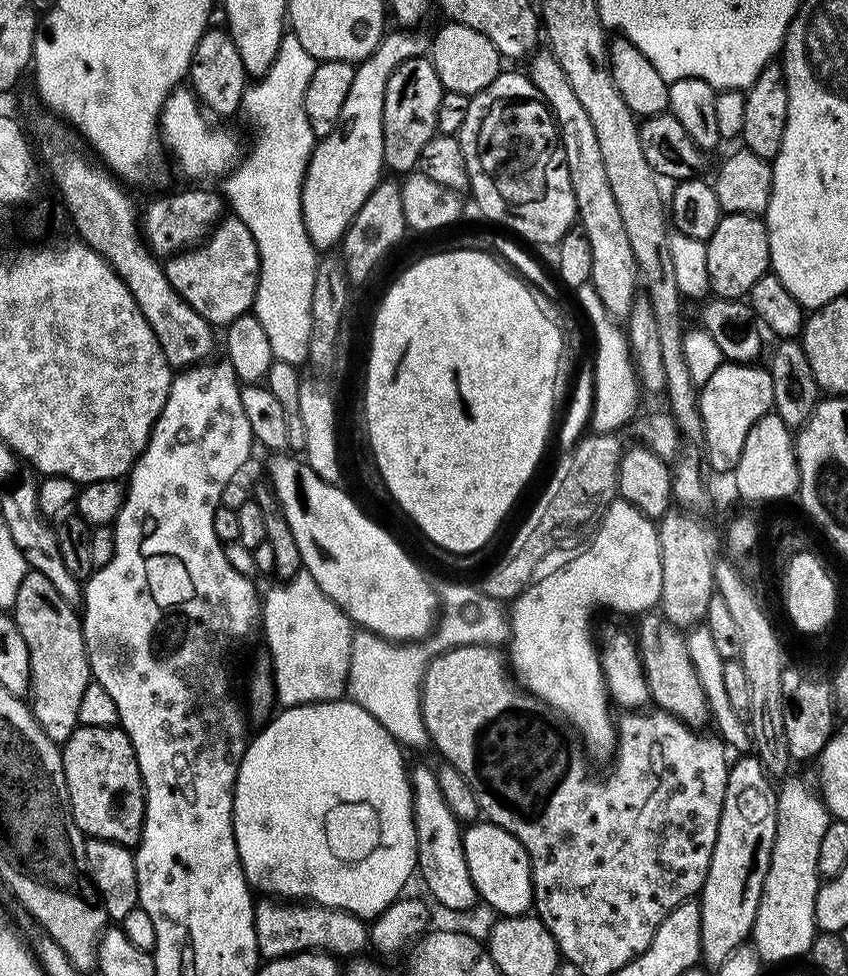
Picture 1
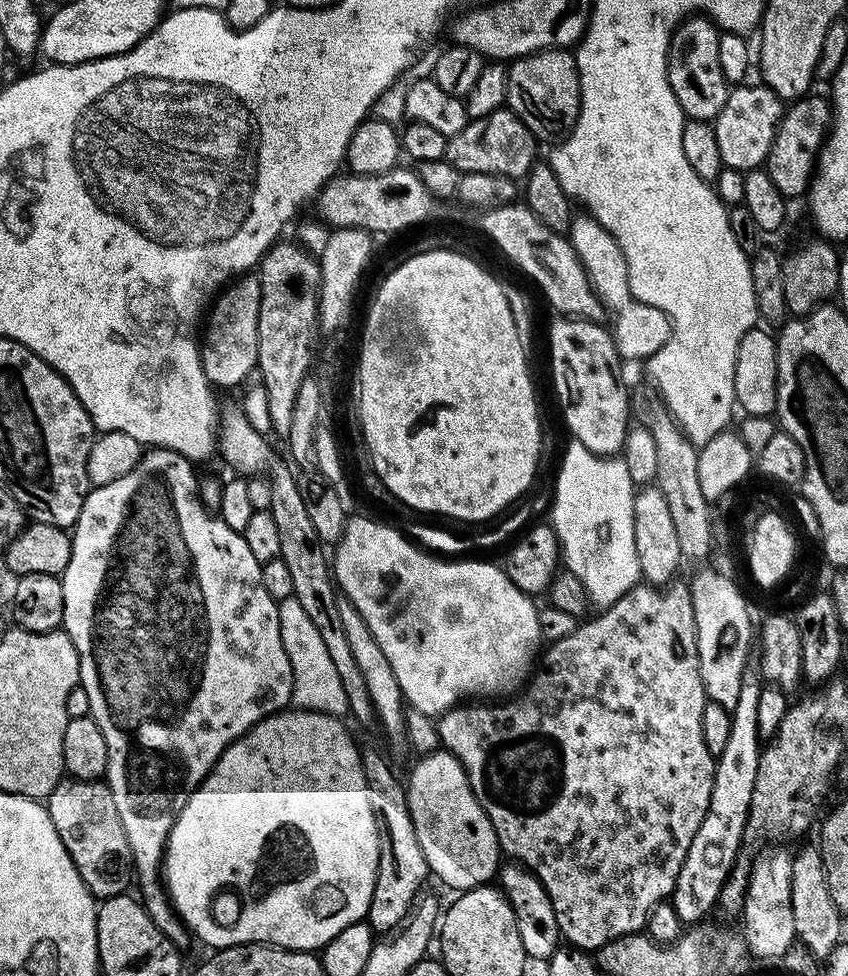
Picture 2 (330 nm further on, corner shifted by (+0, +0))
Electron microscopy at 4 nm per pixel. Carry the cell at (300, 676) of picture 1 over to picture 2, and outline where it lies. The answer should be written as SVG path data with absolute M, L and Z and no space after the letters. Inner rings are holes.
M295 596L279 601L279 606L282 646L286 646L286 658L290 658L292 671L292 704L306 712L321 712L337 718L347 717L349 710L342 681L338 678L334 661L330 659L330 653L326 650L314 621L306 615L306 609L296 601Z

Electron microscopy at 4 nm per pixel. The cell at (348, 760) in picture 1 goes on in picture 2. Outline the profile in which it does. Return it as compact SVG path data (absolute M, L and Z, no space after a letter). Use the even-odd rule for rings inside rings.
M285 710L266 717L221 754L208 776L189 794L186 806L176 815L168 844L164 847L162 883L185 928L195 939L197 936L202 943L209 944L209 949L219 950L235 944L274 944L278 948L311 952L323 949L325 944L342 934L346 926L359 924L367 917L378 874L380 835L370 806L364 768L360 764L361 749L356 748L351 734L340 724L343 723L337 717L303 710Z

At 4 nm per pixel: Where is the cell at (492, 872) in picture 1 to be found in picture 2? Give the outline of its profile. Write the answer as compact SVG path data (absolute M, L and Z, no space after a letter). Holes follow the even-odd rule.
M437 750L429 756L421 756L415 761L412 777L407 777L408 809L414 822L414 834L418 834L418 846L422 846L422 854L426 854L429 873L436 876L448 888L456 888L457 893L469 892L471 888L487 885L488 880L497 875L502 864L500 843L496 837L490 818L482 810L478 798L472 792L466 770L458 762L458 758L447 750Z

